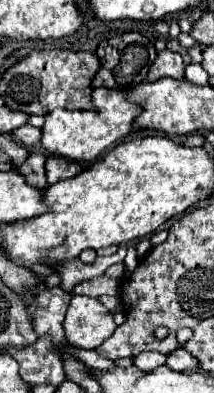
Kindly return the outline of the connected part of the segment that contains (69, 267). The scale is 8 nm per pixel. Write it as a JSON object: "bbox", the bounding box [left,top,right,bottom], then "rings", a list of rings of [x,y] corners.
{"bbox":[50,245,126,293],"rings":[[[120,245],[120,249],[118,249],[114,255],[110,255],[110,257],[98,257],[98,259],[96,259],[94,263],[90,263],[90,265],[82,263],[80,259],[72,259],[72,261],[58,263],[58,265],[56,265],[56,263],[50,263],[50,267],[58,269],[58,273],[60,273],[60,277],[62,277],[62,285],[60,285],[60,287],[70,293],[74,285],[78,285],[78,283],[84,281],[84,279],[92,279],[92,277],[102,275],[110,265],[122,263],[124,257],[126,257],[126,245]]]}

